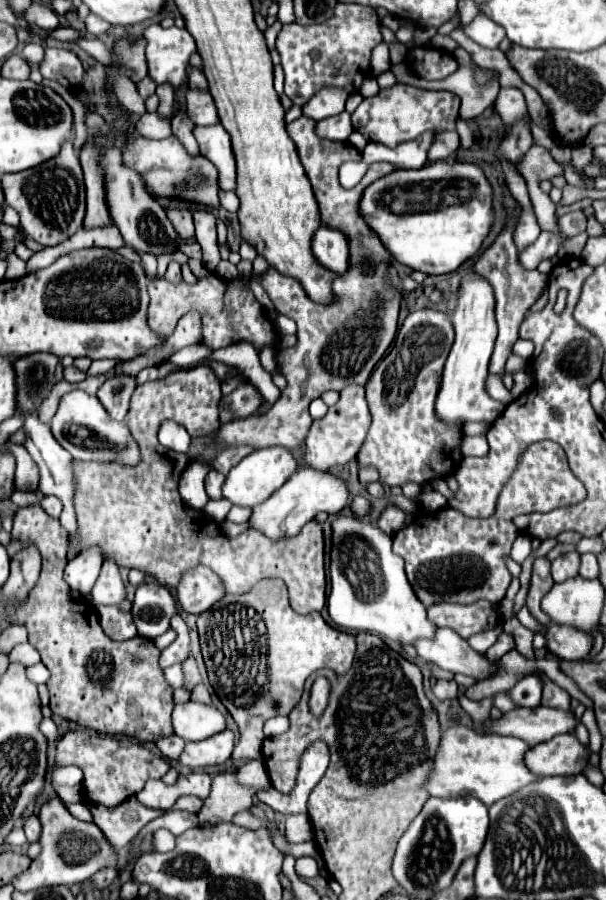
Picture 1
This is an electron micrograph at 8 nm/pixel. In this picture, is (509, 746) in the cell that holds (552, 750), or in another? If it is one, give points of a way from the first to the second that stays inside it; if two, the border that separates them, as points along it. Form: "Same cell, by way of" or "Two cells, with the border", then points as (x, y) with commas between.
Two cells, with the border (532, 746), (530, 752), (526, 754), (526, 764), (527, 767), (530, 768), (532, 772), (535, 772), (535, 775), (538, 775), (540, 778)

